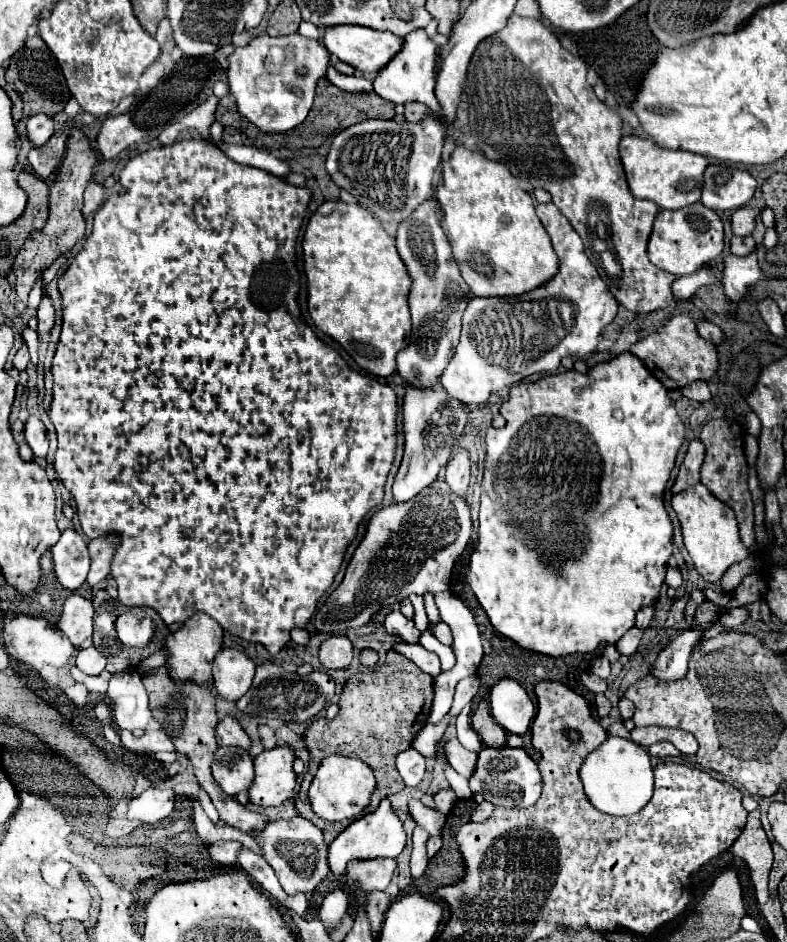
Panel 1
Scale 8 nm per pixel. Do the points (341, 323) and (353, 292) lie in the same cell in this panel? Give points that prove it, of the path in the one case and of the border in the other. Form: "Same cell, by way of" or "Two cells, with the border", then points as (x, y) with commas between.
Same cell, by way of (349, 311)

